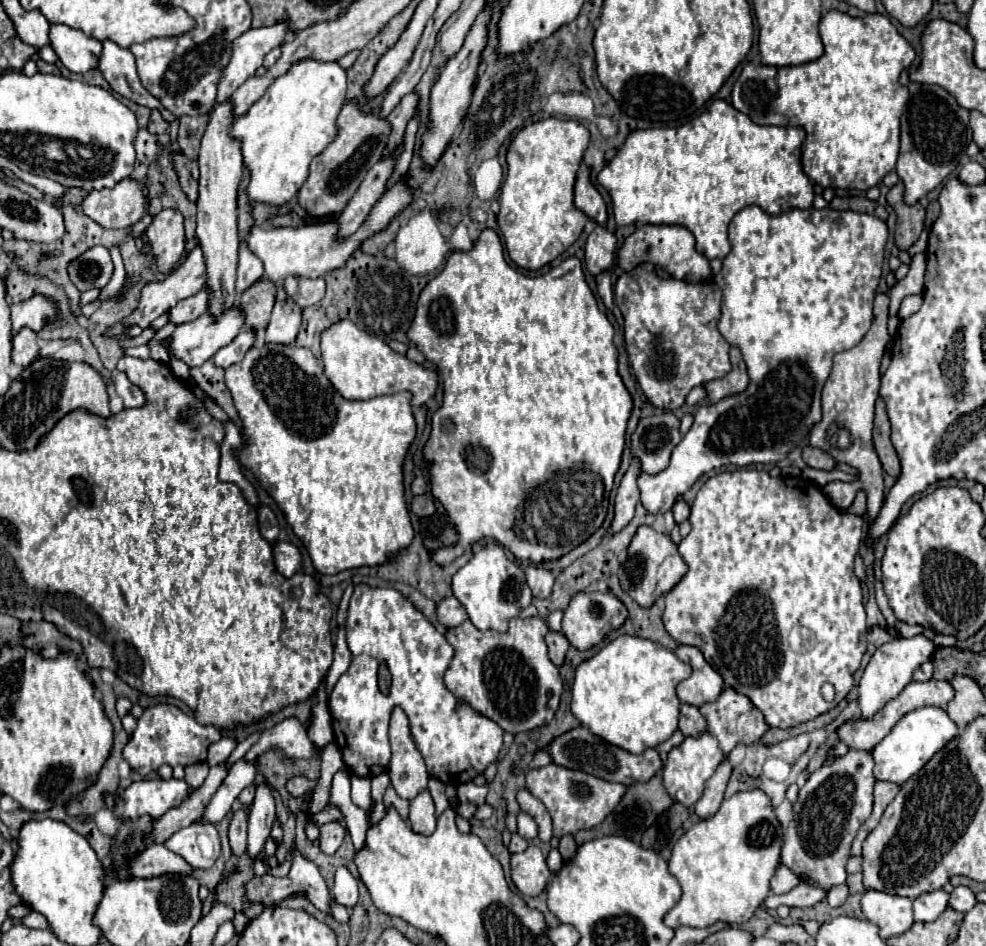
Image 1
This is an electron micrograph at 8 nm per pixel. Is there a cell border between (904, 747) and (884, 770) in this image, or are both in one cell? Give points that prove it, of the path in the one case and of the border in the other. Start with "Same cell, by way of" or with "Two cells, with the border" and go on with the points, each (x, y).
Same cell, by way of (897, 760)

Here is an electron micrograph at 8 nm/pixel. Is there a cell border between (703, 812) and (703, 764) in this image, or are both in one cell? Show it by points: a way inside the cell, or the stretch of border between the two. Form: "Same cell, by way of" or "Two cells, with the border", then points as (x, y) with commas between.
Two cells, with the border (692, 810), (694, 805), (701, 799), (705, 784), (727, 757)

